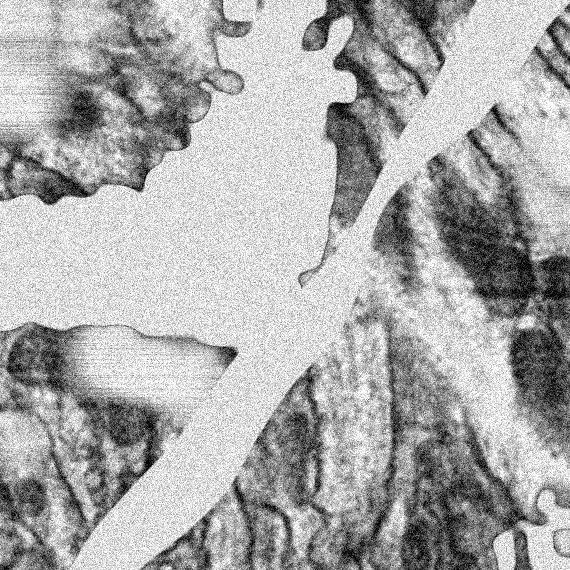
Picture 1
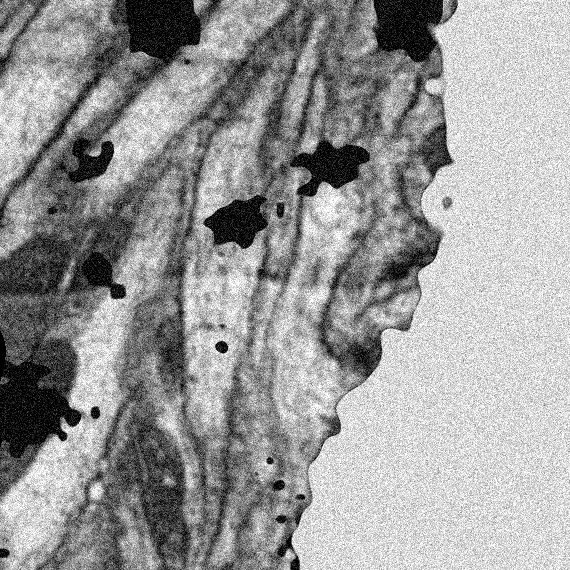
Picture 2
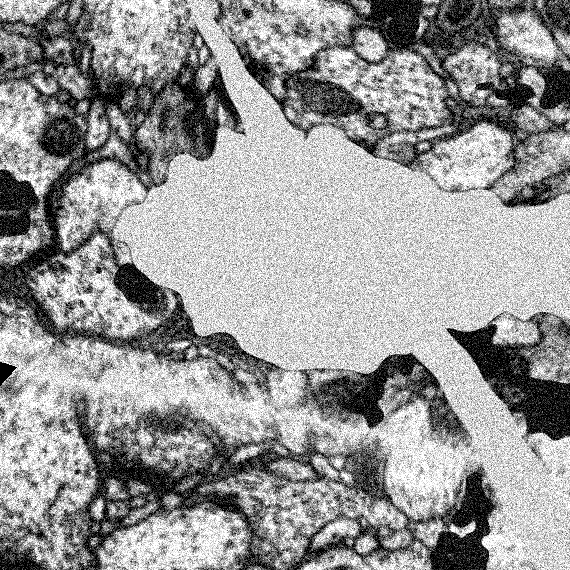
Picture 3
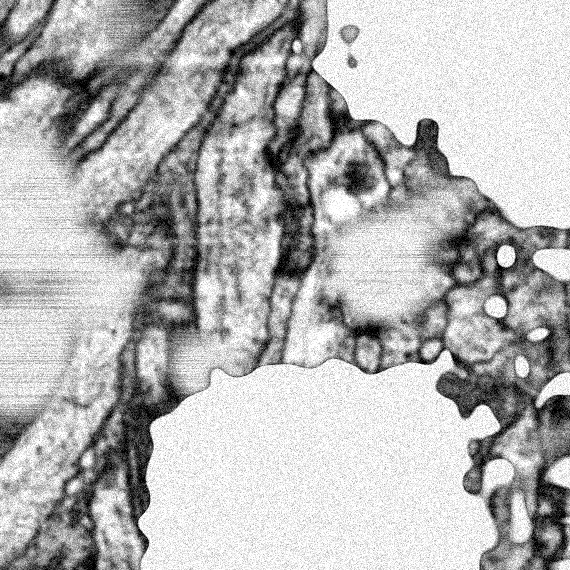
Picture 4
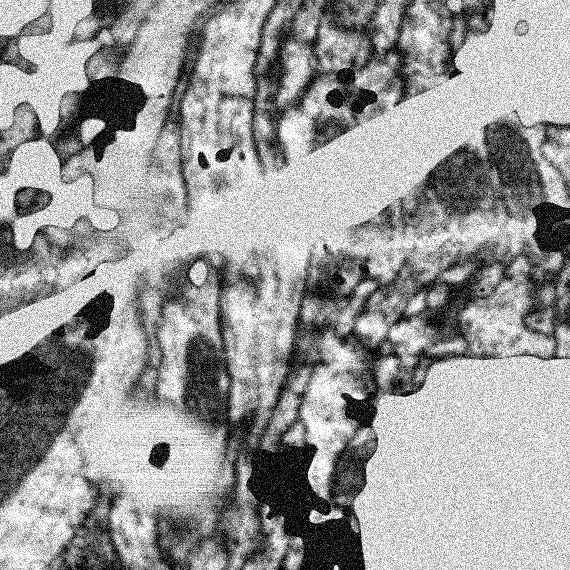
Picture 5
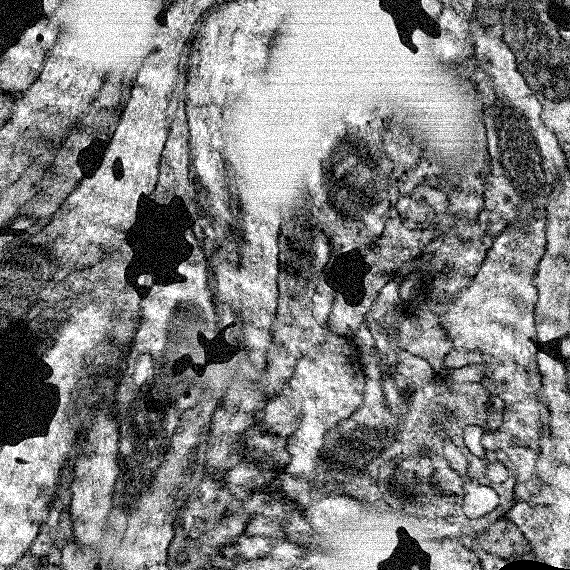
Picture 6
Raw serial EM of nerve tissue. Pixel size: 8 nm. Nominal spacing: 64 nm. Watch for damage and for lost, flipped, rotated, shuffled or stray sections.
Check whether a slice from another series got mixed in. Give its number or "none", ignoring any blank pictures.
3

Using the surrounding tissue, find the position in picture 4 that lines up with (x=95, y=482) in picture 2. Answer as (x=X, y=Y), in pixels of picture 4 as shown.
(x=75, y=476)

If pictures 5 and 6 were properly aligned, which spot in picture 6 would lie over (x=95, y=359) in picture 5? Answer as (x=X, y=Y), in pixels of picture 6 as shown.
(x=69, y=324)

